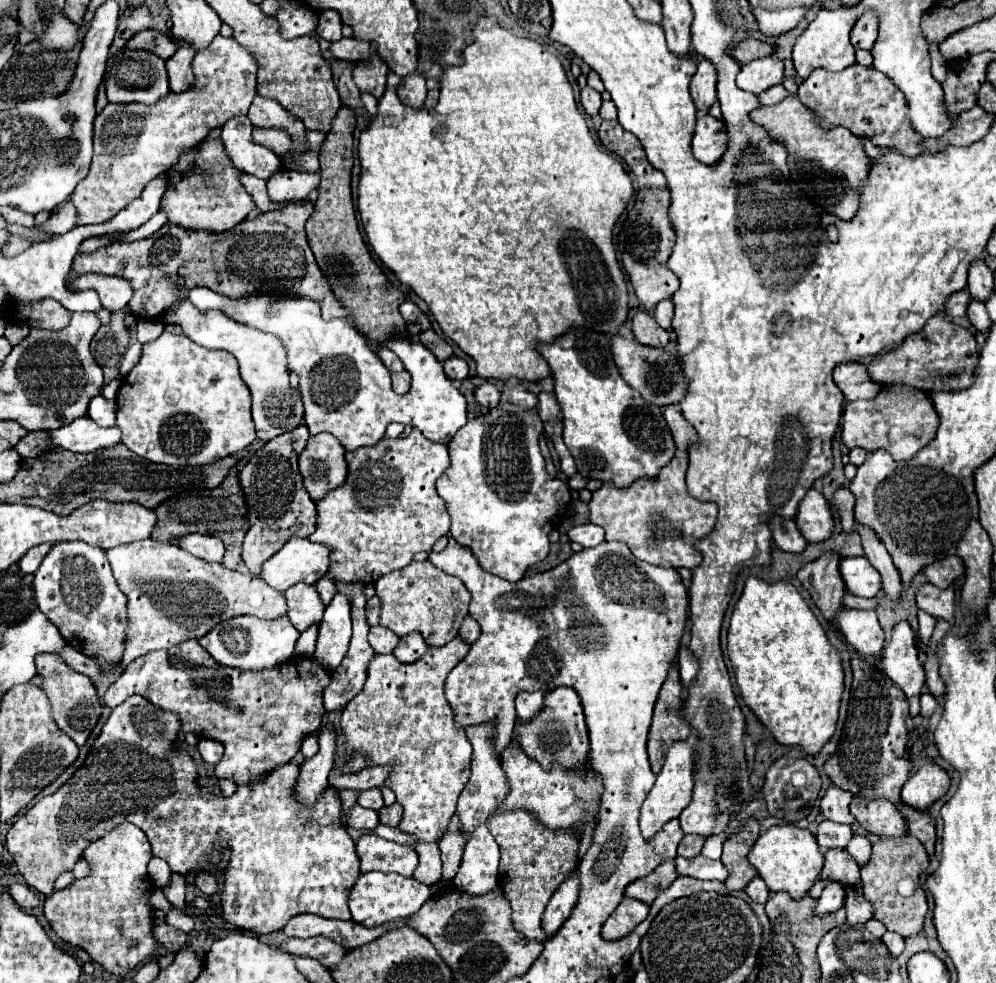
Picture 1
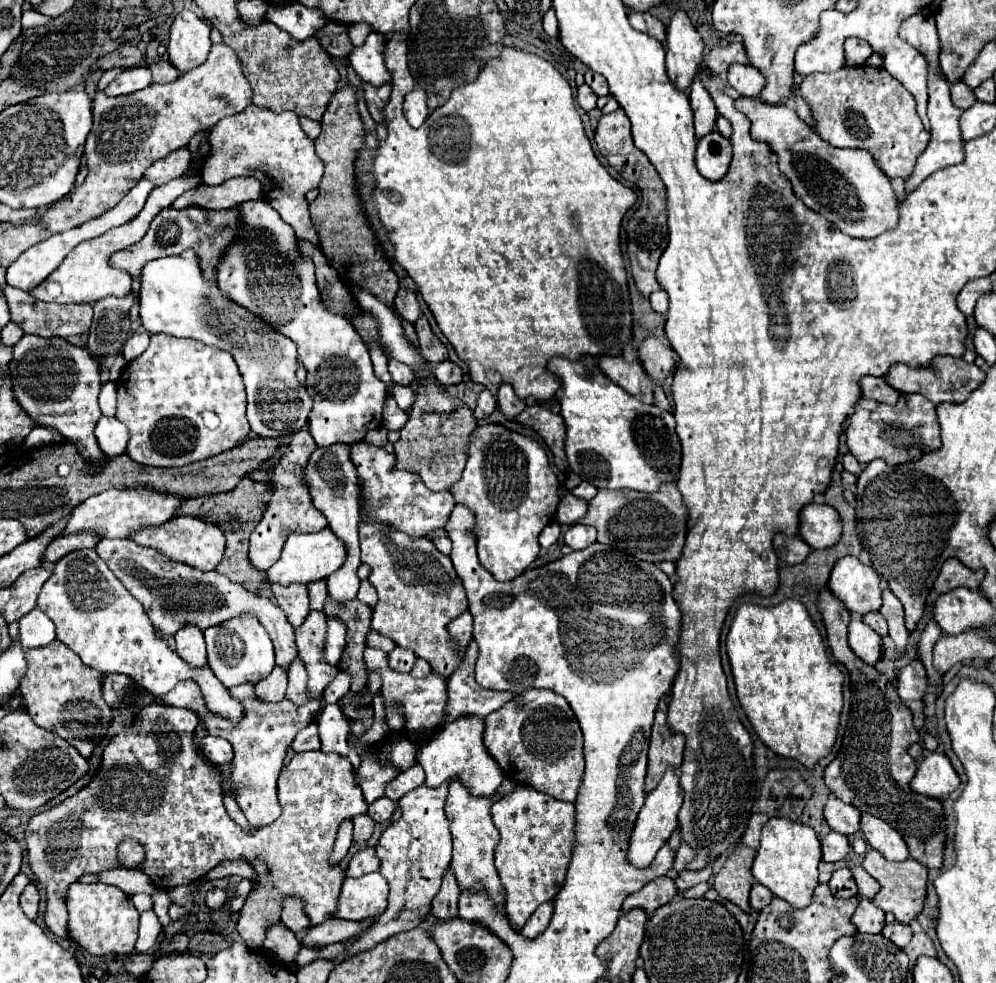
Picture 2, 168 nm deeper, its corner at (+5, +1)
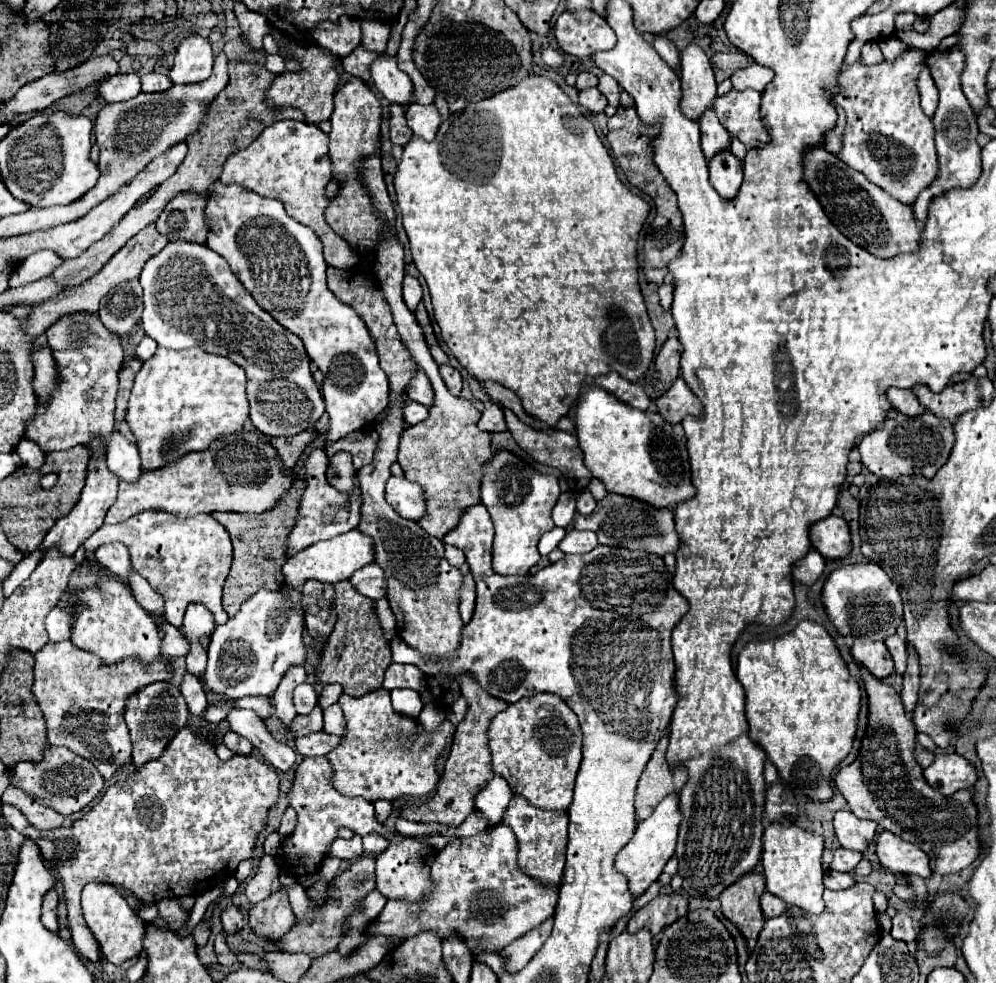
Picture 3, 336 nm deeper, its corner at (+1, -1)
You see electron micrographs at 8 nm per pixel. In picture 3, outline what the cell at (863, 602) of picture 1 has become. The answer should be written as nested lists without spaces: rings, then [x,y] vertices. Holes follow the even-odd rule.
[[[897,633],[889,635],[885,639],[885,645],[887,645],[887,649],[889,649],[889,653],[891,653],[893,661],[895,661],[895,671],[903,673],[903,669],[907,665],[907,653],[905,653],[905,639],[903,639],[903,635],[901,637]]]

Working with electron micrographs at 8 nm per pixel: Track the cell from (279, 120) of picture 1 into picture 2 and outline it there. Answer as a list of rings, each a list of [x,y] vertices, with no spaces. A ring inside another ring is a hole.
[[[249,105],[243,113],[225,117],[219,125],[215,125],[215,129],[209,133],[211,155],[203,165],[203,183],[221,185],[233,177],[255,177],[261,181],[263,199],[267,199],[281,219],[295,229],[299,239],[313,243],[319,249],[319,237],[311,223],[305,193],[319,187],[323,177],[323,161],[315,155],[313,141],[305,137],[299,117],[293,111],[273,113],[269,109]],[[219,135],[223,143],[219,143]]]

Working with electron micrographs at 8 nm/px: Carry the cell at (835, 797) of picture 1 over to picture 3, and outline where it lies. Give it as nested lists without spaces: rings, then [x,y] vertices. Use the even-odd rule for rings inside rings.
[[[851,811],[835,813],[835,835],[845,849],[863,851],[877,831],[875,821],[863,821],[855,817]]]

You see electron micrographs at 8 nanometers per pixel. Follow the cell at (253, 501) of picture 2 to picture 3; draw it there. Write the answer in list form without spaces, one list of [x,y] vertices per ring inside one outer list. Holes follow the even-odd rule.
[[[295,479],[287,493],[275,503],[269,511],[263,513],[211,513],[231,535],[233,541],[233,565],[223,585],[223,609],[233,617],[239,607],[255,595],[259,589],[279,591],[283,585],[283,573],[281,567],[287,557],[283,557],[283,539],[287,537],[287,531],[291,531],[291,523],[295,523],[295,511],[299,505],[299,495],[303,493],[303,481]]]

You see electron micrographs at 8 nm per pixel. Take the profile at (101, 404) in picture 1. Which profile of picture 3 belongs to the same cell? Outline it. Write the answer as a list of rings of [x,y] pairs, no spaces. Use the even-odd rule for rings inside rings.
[[[111,431],[107,437],[107,467],[123,481],[133,481],[141,475],[137,445],[121,431]]]

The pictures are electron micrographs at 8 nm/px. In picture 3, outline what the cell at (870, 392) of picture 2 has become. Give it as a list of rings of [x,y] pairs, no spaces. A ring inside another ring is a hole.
[[[889,387],[887,389],[887,399],[891,401],[893,409],[903,413],[903,415],[919,415],[919,411],[923,409],[923,405],[917,401],[917,397],[911,389]]]

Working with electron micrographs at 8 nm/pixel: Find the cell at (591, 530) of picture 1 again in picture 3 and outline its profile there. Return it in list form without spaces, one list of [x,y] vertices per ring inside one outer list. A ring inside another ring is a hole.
[[[571,529],[563,541],[559,543],[559,549],[563,553],[589,553],[591,549],[597,547],[597,535],[593,531],[577,531]]]

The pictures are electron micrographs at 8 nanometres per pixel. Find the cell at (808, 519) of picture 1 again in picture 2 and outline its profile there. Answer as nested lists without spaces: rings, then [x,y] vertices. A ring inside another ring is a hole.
[[[809,503],[799,513],[799,535],[811,549],[833,547],[841,537],[841,517],[825,503]]]

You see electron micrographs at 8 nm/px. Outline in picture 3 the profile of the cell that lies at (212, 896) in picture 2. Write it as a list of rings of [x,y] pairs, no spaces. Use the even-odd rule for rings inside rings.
[[[227,905],[221,913],[221,923],[223,923],[225,933],[237,933],[245,925],[245,919],[237,905]]]

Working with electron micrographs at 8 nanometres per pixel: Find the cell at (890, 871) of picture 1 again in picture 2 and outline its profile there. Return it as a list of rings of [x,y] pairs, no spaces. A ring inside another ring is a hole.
[[[875,849],[867,851],[861,865],[873,879],[877,879],[881,883],[881,891],[873,899],[873,903],[877,907],[881,907],[883,911],[891,911],[895,915],[895,919],[901,923],[911,923],[921,913],[923,901],[925,901],[925,883],[927,883],[927,867],[925,865],[917,863],[915,859],[907,859],[903,863],[885,861],[885,857],[879,855]]]

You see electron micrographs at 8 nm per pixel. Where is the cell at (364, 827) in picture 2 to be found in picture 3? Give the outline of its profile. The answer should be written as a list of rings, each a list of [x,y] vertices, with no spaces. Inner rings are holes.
[[[369,833],[363,837],[363,851],[365,853],[379,853],[379,851],[385,851],[387,849],[387,839],[379,833]]]

